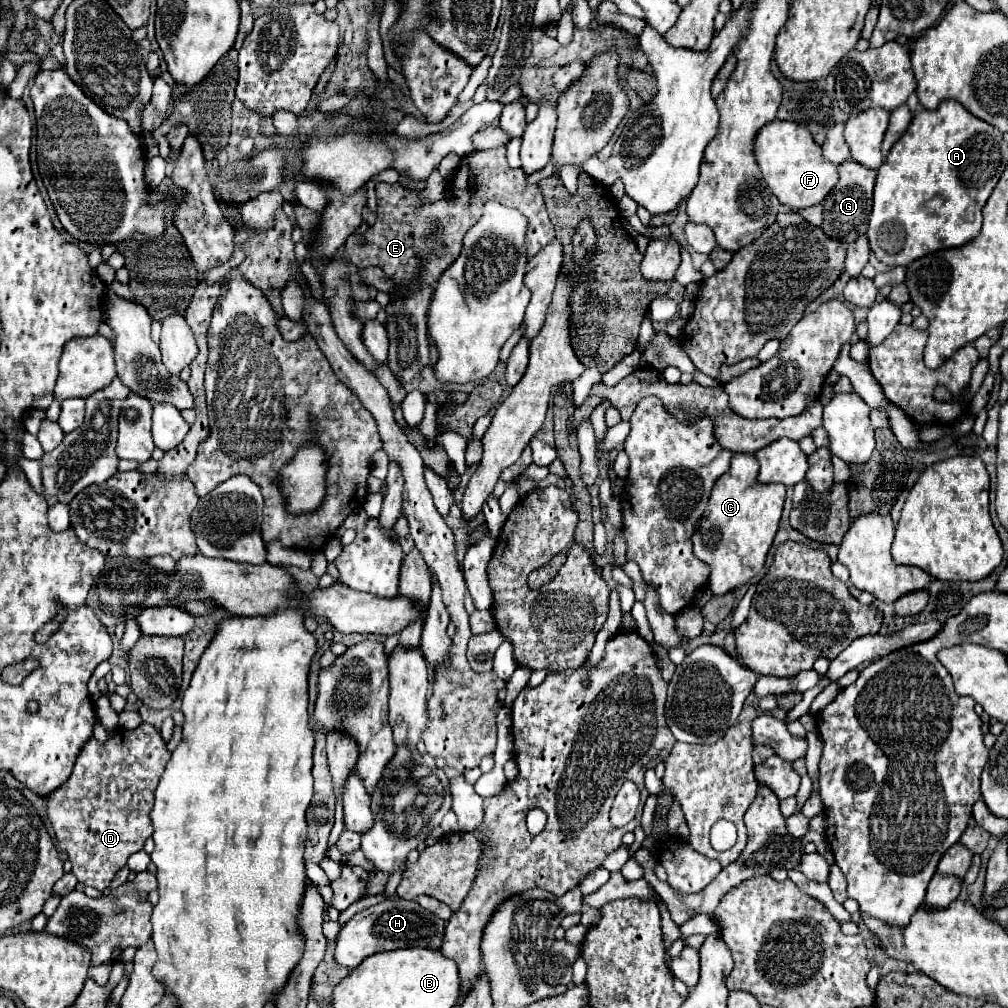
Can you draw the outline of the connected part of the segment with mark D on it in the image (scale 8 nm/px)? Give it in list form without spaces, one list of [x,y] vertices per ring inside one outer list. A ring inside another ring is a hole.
[[[141,723],[133,731],[119,729],[113,737],[107,739],[107,743],[97,743],[95,739],[89,739],[85,743],[77,757],[71,777],[49,795],[47,805],[47,815],[55,829],[59,847],[71,859],[73,875],[79,879],[79,883],[91,885],[99,891],[107,889],[115,873],[127,865],[129,855],[143,849],[147,837],[151,837],[153,833],[149,819],[153,791],[157,787],[159,777],[163,775],[163,767],[169,757],[171,753],[167,751],[161,733],[149,723]]]

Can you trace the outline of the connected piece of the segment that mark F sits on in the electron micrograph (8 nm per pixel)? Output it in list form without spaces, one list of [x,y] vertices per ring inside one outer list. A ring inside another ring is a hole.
[[[775,119],[767,127],[763,127],[763,131],[759,131],[755,139],[753,151],[763,171],[763,179],[769,183],[773,195],[779,199],[781,205],[793,211],[821,203],[839,179],[837,167],[825,161],[821,147],[813,141],[811,133],[805,127],[791,121]]]

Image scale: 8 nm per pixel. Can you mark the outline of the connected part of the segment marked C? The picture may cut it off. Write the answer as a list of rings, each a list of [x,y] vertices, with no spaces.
[[[733,453],[729,471],[715,481],[699,529],[693,531],[693,553],[711,567],[709,589],[713,595],[725,595],[749,583],[763,569],[767,551],[777,533],[785,503],[785,485],[763,485],[757,481],[757,473],[759,463],[755,455]]]

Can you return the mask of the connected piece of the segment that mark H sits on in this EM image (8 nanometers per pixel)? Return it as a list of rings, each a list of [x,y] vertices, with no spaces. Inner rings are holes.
[[[387,899],[383,903],[359,911],[341,927],[335,939],[335,961],[347,969],[355,969],[365,957],[381,951],[393,951],[403,947],[431,947],[433,951],[437,951],[441,947],[443,933],[445,921],[425,911],[415,901]]]

